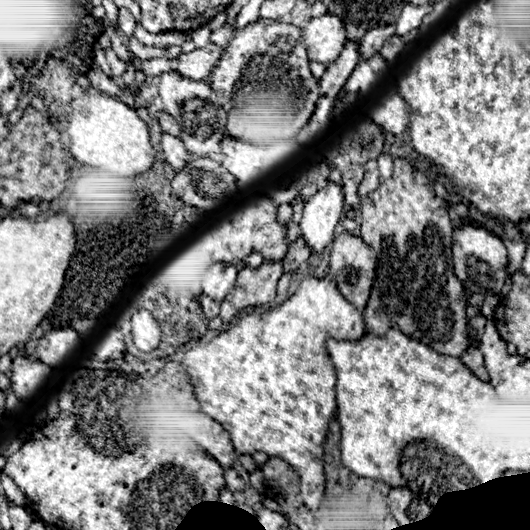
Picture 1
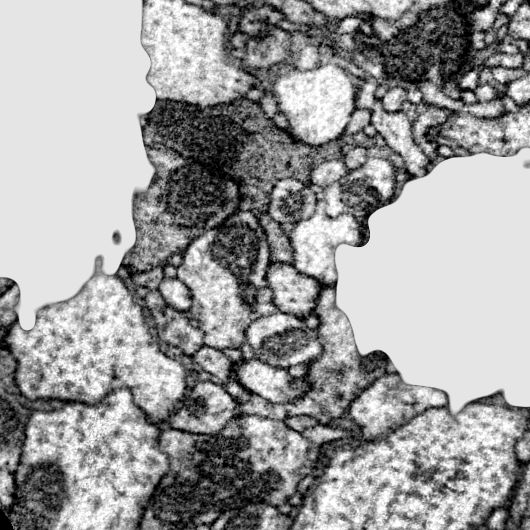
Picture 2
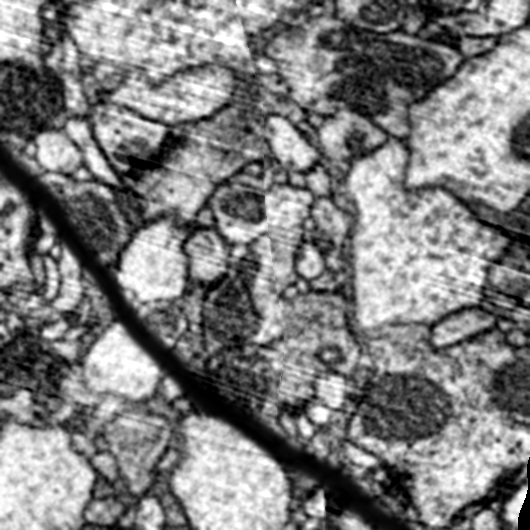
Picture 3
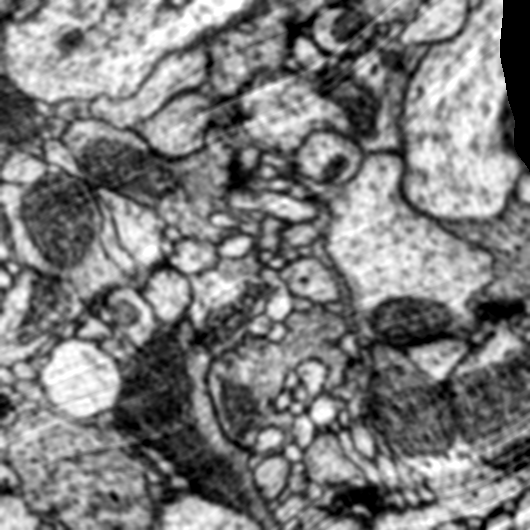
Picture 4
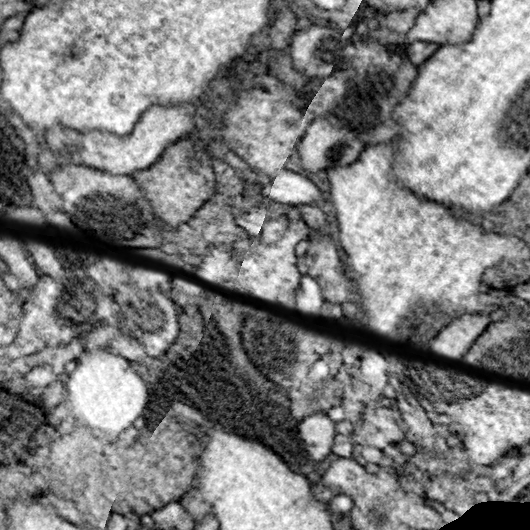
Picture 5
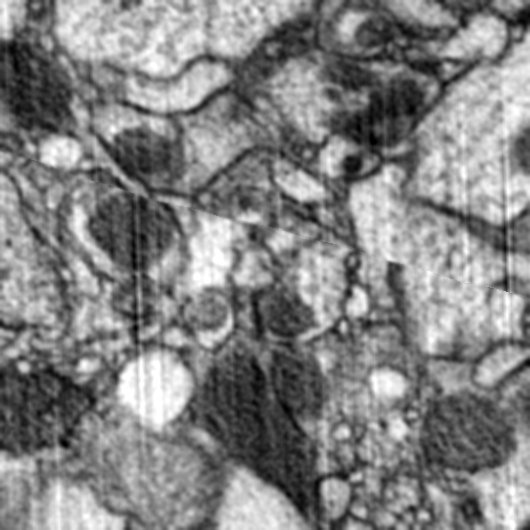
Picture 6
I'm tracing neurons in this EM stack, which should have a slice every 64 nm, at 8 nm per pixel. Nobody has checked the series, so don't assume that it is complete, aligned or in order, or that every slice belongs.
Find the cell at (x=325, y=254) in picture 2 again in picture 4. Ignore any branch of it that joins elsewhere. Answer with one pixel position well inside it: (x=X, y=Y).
(x=139, y=230)

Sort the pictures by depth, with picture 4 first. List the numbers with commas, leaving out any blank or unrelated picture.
4, 5, 6, 1, 3, 2

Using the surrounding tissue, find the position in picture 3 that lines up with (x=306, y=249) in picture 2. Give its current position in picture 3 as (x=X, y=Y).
(x=171, y=278)

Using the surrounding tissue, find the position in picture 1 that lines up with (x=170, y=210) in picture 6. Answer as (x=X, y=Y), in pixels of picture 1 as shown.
(x=307, y=123)

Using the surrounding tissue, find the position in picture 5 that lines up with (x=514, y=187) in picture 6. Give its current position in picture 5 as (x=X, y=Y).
(x=494, y=174)

